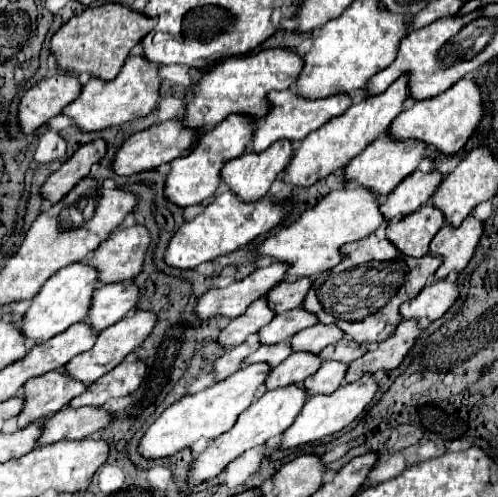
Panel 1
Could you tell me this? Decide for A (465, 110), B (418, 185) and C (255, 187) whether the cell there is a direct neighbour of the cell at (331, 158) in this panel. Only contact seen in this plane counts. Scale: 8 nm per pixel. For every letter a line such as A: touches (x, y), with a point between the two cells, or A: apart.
A: touches (397, 115)
B: apart
C: touches (291, 157)

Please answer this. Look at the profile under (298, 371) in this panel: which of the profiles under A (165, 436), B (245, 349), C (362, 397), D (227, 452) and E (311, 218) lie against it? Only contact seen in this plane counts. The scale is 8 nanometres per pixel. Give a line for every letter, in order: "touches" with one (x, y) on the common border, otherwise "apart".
A: touches (266, 378)
B: apart
C: apart
D: touches (284, 386)
E: apart

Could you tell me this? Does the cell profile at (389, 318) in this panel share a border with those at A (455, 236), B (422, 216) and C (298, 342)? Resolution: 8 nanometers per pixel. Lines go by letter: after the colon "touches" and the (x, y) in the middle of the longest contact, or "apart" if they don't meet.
A: touches (439, 265)
B: touches (403, 252)
C: touches (333, 324)

